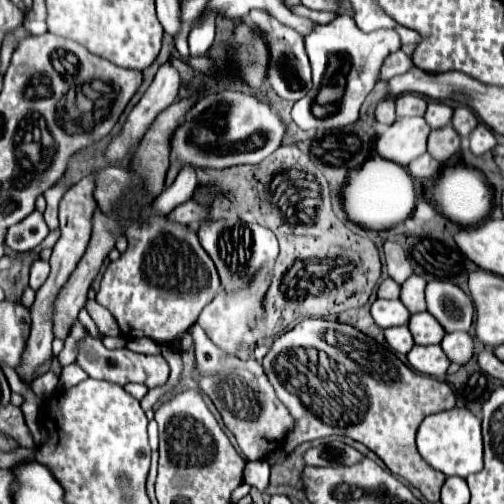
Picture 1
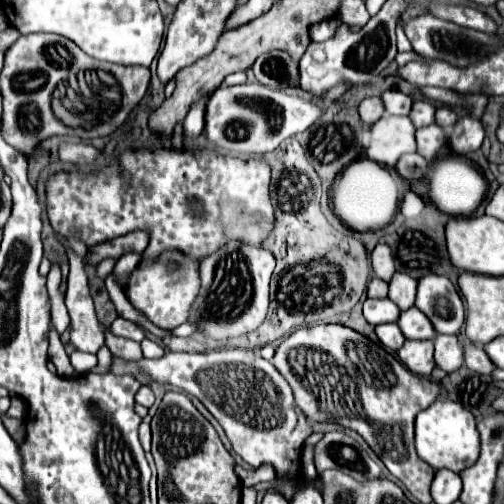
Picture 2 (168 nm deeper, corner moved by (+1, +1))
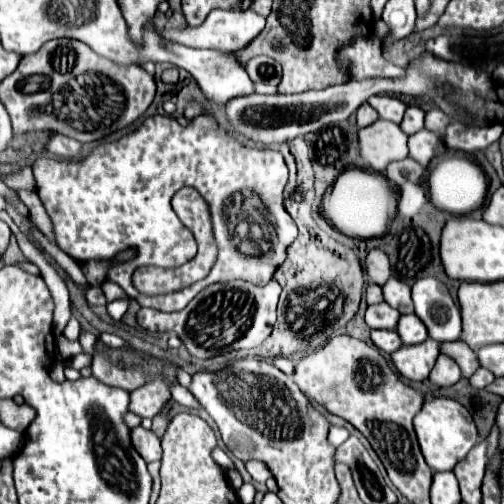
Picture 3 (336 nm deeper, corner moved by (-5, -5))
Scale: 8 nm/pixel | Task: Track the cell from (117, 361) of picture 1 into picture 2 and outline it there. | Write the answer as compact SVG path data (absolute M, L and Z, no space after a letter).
M225 348L213 352L167 352L155 360L141 358L135 362L113 356L109 372L115 376L145 374L157 384L171 384L193 394L217 418L227 438L231 440L233 450L247 464L259 468L263 462L269 462L275 466L277 476L291 478L291 482L285 482L279 488L287 500L291 500L293 492L299 488L299 454L305 438L313 430L307 422L299 422L293 392L285 378L281 378L281 374L255 350Z

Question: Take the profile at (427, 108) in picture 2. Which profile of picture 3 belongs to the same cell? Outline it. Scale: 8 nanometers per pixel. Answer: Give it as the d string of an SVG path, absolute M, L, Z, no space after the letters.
M407 106L405 116L403 116L399 128L401 128L405 134L415 134L415 132L419 132L419 130L423 128L423 116L425 116L425 112L423 112L421 108L417 108L417 106Z

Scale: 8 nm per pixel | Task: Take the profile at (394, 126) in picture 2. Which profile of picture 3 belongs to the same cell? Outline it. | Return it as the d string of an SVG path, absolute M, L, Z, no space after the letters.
M375 120L371 126L361 128L357 136L359 136L359 154L373 172L383 172L383 168L387 168L389 162L403 160L403 158L409 156L409 152L407 152L407 134L401 128L397 128L397 124L393 124L393 122Z

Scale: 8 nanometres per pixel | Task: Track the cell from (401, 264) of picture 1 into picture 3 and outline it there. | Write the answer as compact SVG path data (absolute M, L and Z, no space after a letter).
M369 250L367 256L365 256L365 274L369 276L371 282L383 286L389 276L391 276L391 266L389 266L389 260L387 260L387 254L383 250Z

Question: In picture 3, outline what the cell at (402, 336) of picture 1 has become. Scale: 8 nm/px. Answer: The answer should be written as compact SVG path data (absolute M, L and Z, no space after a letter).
M371 330L371 340L385 354L395 352L403 344L395 330Z

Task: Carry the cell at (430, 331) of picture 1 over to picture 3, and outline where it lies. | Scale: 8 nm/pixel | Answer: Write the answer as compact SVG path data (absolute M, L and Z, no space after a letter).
M415 314L401 316L395 330L399 332L403 344L421 344L427 338L427 330L423 328L423 324L419 324L419 318Z

